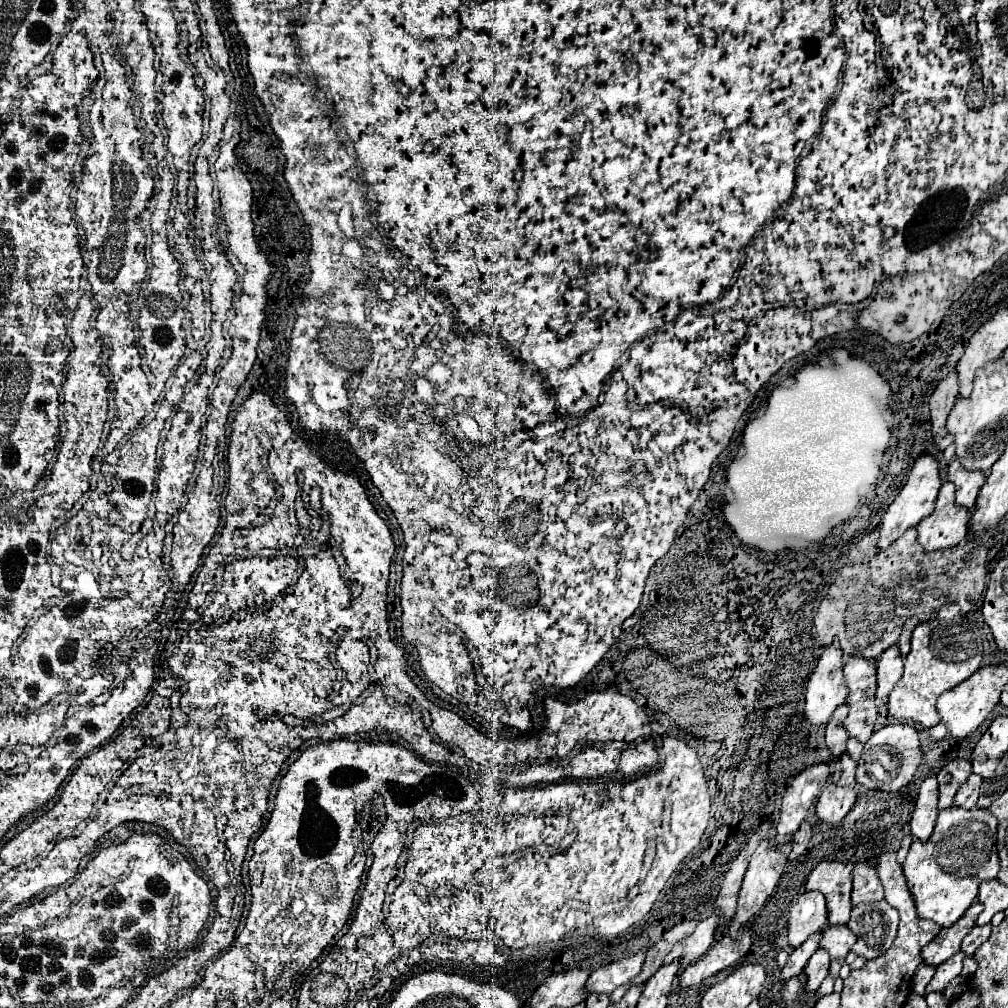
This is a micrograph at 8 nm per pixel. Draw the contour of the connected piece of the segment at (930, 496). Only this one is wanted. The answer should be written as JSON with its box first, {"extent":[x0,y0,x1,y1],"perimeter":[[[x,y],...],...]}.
{"extent":[878,454,942,548],"perimeter":[[[920,454],[914,462],[914,468],[908,476],[906,486],[900,490],[900,494],[896,496],[896,500],[890,504],[890,508],[886,510],[882,522],[880,522],[880,538],[878,538],[878,548],[888,548],[898,536],[902,536],[910,526],[916,526],[924,516],[928,516],[930,512],[934,512],[934,504],[940,492],[942,480],[940,480],[940,468],[938,462],[932,454]]]}

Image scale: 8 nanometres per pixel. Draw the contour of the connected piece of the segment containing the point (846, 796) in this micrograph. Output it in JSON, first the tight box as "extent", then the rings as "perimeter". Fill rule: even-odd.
{"extent":[816,754,856,824],"perimeter":[[[846,754],[842,756],[842,774],[838,782],[832,782],[828,786],[824,786],[820,800],[816,804],[816,814],[820,818],[820,822],[824,824],[836,824],[840,822],[856,804],[856,762],[852,758],[848,758]]]}

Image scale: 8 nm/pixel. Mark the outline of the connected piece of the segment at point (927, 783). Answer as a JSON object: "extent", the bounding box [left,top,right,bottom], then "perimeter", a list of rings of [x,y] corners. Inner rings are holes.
{"extent":[910,776,938,842],"perimeter":[[[930,776],[922,782],[918,790],[916,806],[910,820],[912,836],[926,842],[934,830],[936,816],[938,816],[938,782],[936,776]]]}

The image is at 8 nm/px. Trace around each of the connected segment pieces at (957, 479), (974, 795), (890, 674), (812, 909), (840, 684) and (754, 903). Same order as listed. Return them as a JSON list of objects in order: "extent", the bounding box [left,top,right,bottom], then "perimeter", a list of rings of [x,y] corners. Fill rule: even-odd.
[{"extent":[948,456,986,508],"perimeter":[[[958,456],[952,458],[948,464],[948,480],[956,484],[956,504],[972,508],[980,488],[986,484],[986,474],[984,472],[970,472],[960,466]]]},{"extent":[954,774,982,808],"perimeter":[[[972,774],[958,790],[958,794],[954,796],[954,806],[960,806],[960,808],[972,808],[976,806],[976,800],[978,800],[978,790],[980,790],[980,782],[982,778]]]},{"extent":[876,644,902,702],"perimeter":[[[894,644],[878,658],[878,690],[876,698],[884,702],[894,688],[894,684],[902,678],[902,656],[900,648]]]},{"extent":[788,892,828,948],"perimeter":[[[804,892],[792,902],[788,916],[788,940],[792,948],[798,948],[814,932],[820,932],[828,924],[828,908],[822,892]]]},{"extent":[806,640,848,726],"perimeter":[[[834,640],[822,648],[822,656],[806,684],[806,720],[814,726],[826,724],[832,712],[848,696],[848,686],[842,674],[842,648]]]},{"extent":[734,840,792,924],"perimeter":[[[764,840],[758,846],[758,850],[754,852],[754,856],[750,860],[746,878],[740,888],[734,922],[742,924],[762,910],[762,906],[766,904],[766,900],[774,894],[774,890],[778,886],[778,880],[782,876],[790,850],[792,850],[792,842],[772,844],[772,842]]]}]

